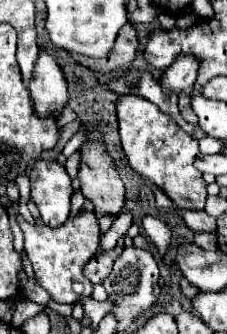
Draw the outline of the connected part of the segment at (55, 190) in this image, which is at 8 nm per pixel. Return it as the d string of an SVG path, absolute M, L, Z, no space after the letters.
M39 159L29 171L31 199L39 207L41 221L49 227L59 227L69 217L71 207L71 177L57 161Z

